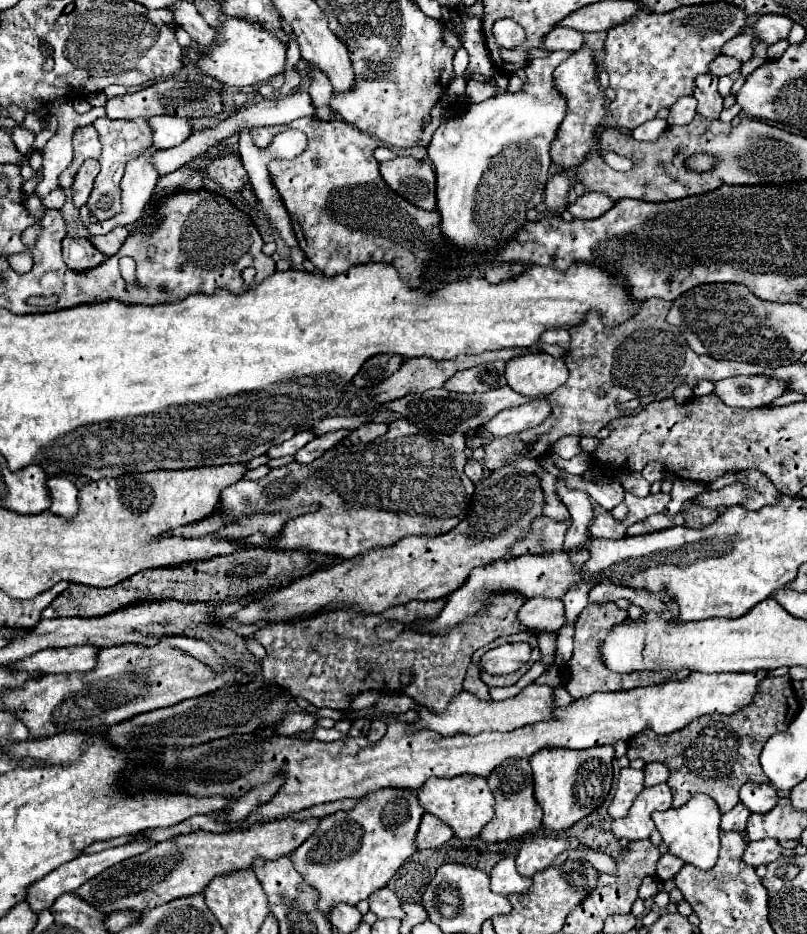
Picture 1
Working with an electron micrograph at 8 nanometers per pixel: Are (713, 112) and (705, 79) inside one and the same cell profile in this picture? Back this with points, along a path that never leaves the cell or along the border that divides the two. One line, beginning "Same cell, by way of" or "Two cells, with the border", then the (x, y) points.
Same cell, by way of (709, 99), (706, 90)

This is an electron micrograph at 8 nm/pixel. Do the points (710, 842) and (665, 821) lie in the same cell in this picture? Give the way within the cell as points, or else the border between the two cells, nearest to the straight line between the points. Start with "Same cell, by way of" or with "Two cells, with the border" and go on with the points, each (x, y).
Same cell, by way of (688, 838)

